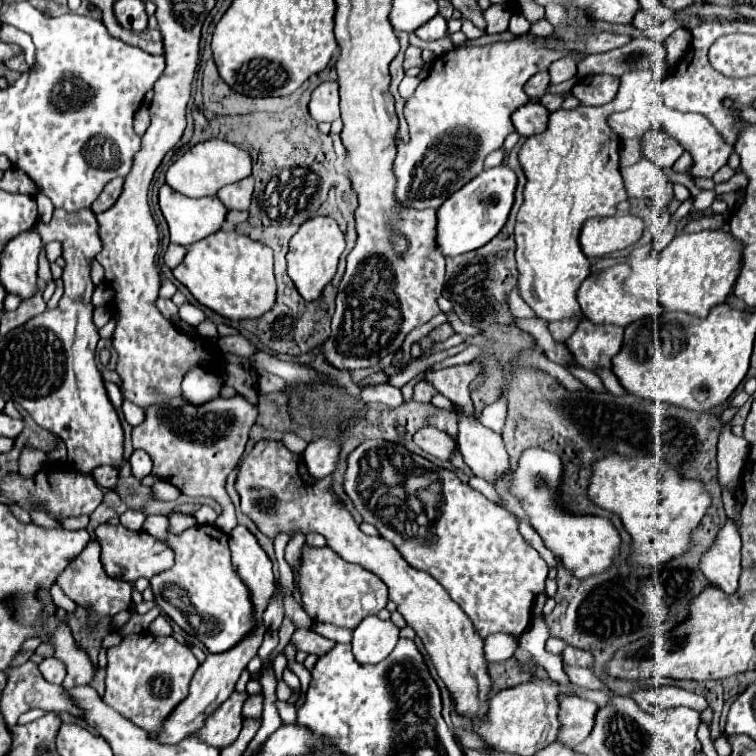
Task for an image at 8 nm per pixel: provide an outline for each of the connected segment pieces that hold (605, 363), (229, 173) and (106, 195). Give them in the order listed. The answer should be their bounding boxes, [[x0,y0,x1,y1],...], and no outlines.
[[566,319,624,369],[166,139,252,199],[90,177,124,215]]

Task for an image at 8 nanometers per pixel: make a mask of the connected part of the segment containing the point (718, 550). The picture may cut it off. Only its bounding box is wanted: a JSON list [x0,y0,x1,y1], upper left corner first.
[702,521,742,593]

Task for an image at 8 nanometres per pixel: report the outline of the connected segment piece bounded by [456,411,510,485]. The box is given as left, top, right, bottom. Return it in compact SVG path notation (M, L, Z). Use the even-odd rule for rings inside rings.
M456 411L456 415L460 417L458 447L464 455L464 463L472 469L474 475L484 477L488 483L496 485L498 479L510 471L502 437L460 411Z

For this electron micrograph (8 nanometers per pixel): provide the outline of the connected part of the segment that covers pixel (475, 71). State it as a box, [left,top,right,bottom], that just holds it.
[394,7,630,209]

